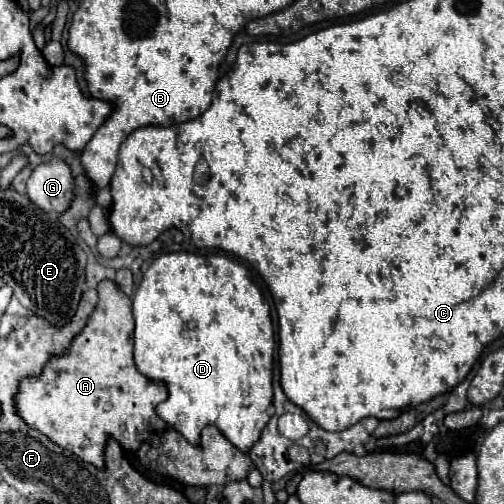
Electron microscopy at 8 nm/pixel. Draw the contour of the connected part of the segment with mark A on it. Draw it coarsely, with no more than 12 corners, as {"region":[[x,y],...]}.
{"region":[[115,282],[71,352],[17,394],[21,418],[103,466],[105,438],[185,486],[247,476],[207,426],[189,444],[155,412]]}

